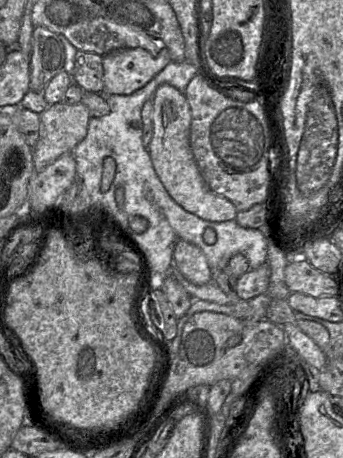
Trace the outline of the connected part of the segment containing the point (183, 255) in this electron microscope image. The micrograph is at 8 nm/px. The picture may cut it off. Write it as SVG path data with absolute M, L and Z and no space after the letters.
M178 240L174 245L175 267L191 283L204 285L211 281L211 268L203 251L193 243Z

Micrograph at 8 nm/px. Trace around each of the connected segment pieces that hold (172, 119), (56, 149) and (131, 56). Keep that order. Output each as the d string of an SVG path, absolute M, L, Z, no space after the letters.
M161 84L152 97L153 103L153 137L148 146L153 167L169 195L186 211L212 221L223 222L235 220L237 210L234 204L214 191L204 181L190 148L191 109L185 95L169 84Z
M83 103L49 104L40 115L40 135L33 147L35 171L39 172L65 153L72 153L88 130L91 119Z
M127 48L103 56L103 91L106 95L130 95L144 87L171 62L167 48L152 54L143 48Z

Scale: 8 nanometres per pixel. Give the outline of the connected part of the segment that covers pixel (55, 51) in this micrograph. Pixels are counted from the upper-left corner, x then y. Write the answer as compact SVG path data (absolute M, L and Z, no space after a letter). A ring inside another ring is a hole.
M36 26L32 33L30 53L30 90L43 93L49 81L63 70L64 46L57 33Z

